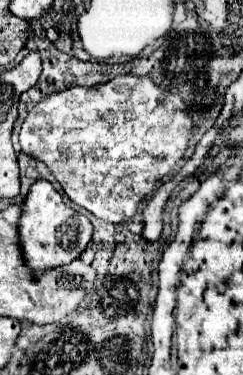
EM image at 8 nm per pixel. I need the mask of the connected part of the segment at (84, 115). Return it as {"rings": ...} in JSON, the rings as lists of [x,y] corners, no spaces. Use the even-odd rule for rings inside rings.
{"rings":[[[120,75],[104,85],[70,87],[44,97],[24,121],[20,145],[24,153],[46,163],[72,203],[88,209],[98,219],[120,223],[134,217],[140,201],[154,193],[160,179],[180,165],[190,131],[192,119],[178,95],[160,89],[150,77]]]}

